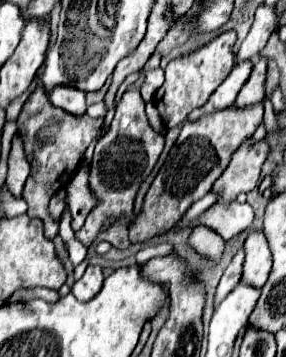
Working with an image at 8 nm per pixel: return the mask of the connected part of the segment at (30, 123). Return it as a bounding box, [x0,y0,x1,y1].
[17,86,103,238]

